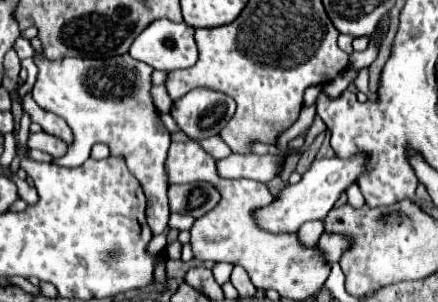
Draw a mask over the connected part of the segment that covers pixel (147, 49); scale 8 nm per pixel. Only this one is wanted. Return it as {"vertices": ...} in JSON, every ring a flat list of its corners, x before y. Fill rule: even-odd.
{"vertices":[[159,19,133,41,129,53,155,69,185,69,197,61,197,43,193,35,195,27,187,23]]}

